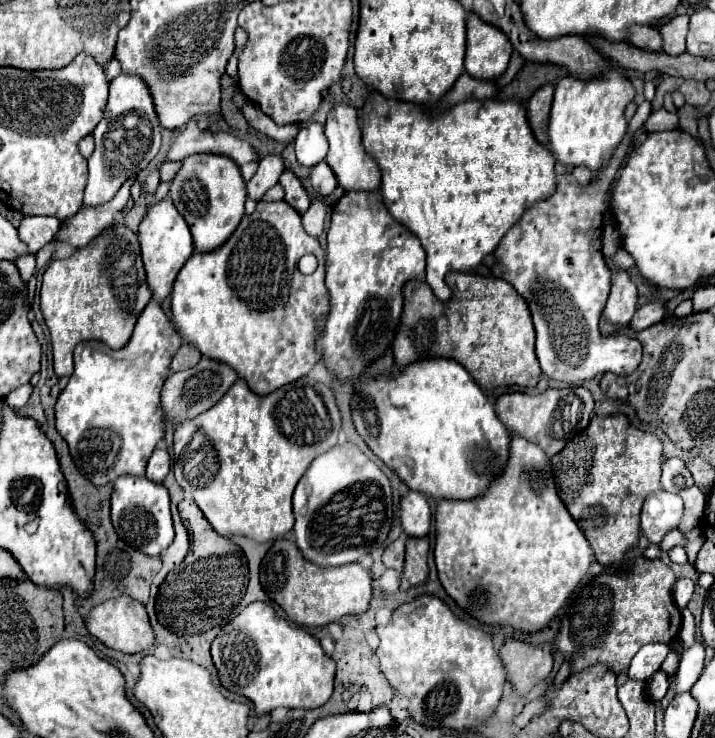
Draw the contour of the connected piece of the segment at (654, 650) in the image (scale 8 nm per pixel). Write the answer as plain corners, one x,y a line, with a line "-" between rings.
647,644
647,646
643,646
631,660
629,678
649,680
661,668
667,654
669,654
667,644

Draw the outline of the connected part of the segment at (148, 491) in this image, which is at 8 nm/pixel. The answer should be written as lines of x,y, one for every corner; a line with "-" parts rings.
119,476
115,480
111,496
111,520
125,544
149,556
159,556
173,540
169,492
163,484
151,482
145,476

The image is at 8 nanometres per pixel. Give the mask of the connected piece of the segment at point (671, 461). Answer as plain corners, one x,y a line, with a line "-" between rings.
665,458
663,462
663,476
661,476
661,486
667,492
679,494
681,490
693,486
693,478
691,472
687,470
687,466
683,464
681,458

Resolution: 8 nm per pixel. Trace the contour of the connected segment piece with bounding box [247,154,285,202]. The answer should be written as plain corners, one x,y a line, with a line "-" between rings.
269,154
259,162
257,174
247,182
247,194
251,200
261,200
263,194
273,188
285,170
285,160
279,154

